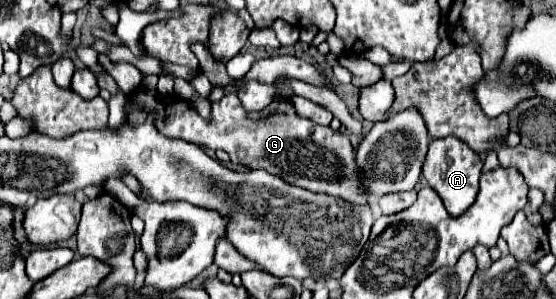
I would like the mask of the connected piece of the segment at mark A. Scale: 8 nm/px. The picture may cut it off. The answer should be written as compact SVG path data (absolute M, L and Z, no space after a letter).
M446 136L440 140L432 140L428 146L428 154L424 158L422 176L430 188L438 192L446 210L452 216L460 216L478 194L478 178L482 172L482 160L476 152L472 152L464 142L454 136Z

